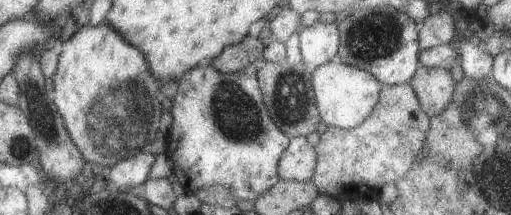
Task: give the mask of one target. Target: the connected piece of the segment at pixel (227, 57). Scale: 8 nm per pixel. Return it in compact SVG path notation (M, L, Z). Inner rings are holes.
M245 36L241 42L225 47L209 64L222 73L236 73L261 60L266 42L259 37Z

